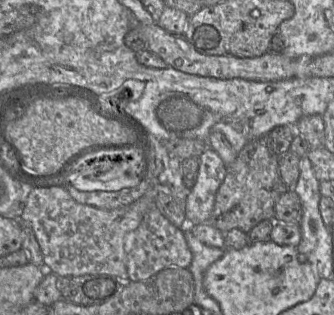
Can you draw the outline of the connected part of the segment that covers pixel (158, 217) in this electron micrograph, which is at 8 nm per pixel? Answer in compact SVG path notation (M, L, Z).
M155 203L145 214L140 225L126 235L124 247L131 282L146 280L167 267L189 268L193 258L185 232L164 217Z

